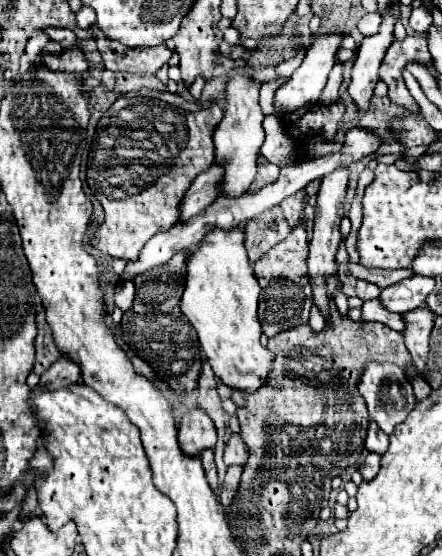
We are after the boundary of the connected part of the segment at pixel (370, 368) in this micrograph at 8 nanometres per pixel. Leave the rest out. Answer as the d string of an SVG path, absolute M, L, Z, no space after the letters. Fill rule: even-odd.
M369 361L365 365L365 371L357 383L359 393L363 395L367 409L369 409L369 417L385 431L385 433L393 433L395 425L399 425L403 419L407 419L407 415L415 409L417 399L413 395L413 387L407 381L403 369L399 369L395 363L377 363L377 361Z

